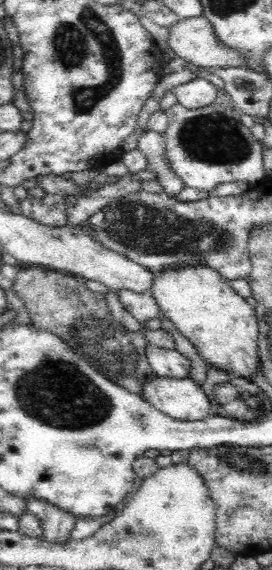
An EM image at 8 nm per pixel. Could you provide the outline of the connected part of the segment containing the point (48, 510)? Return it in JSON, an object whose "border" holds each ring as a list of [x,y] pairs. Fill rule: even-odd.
{"border":[[[35,497],[26,500],[26,509],[39,518],[43,529],[40,537],[43,540],[50,544],[69,543],[70,533],[72,533],[75,524],[73,515]]]}

